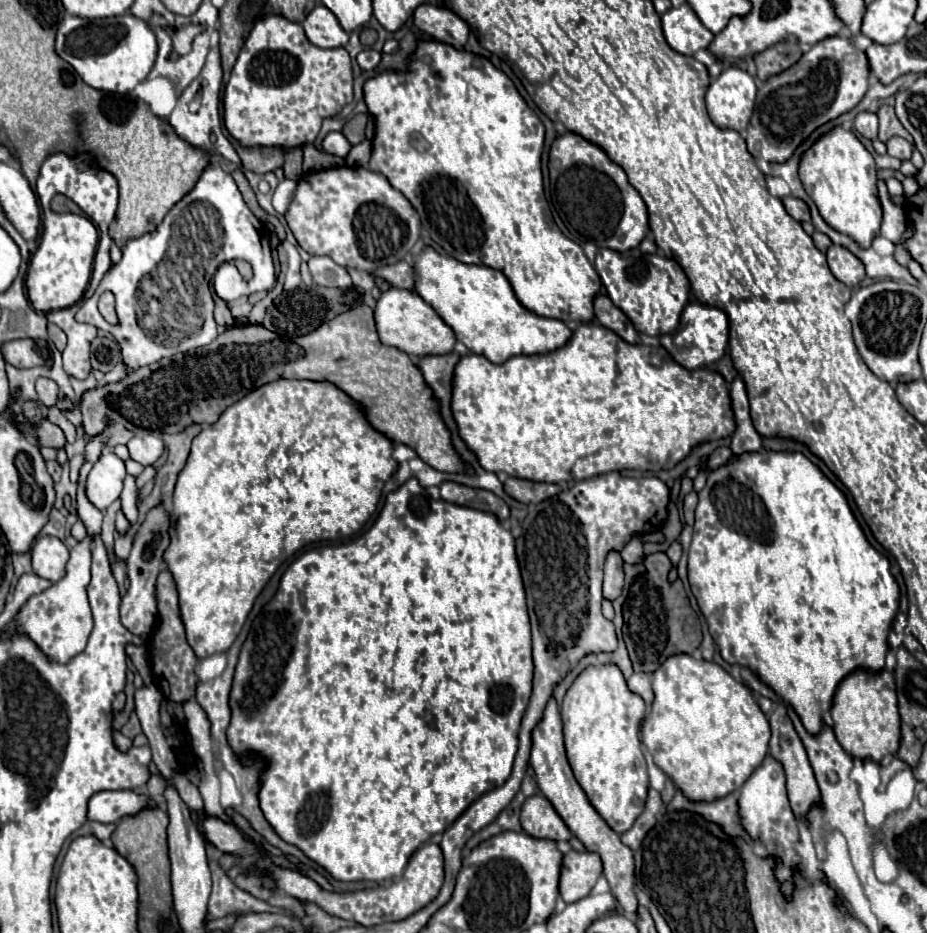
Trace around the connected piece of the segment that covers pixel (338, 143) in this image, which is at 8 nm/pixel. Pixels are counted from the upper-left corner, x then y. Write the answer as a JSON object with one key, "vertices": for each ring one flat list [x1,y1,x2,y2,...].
{"vertices":[[331,131,323,137,321,141,321,147,325,153,331,153,331,155,337,155,337,157,345,157,351,149,351,143,343,137,341,131]]}

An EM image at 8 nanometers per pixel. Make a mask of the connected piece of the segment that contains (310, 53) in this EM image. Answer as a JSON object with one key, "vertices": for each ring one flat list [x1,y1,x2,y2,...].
{"vertices":[[267,15,257,21,251,35,247,37,223,94,224,127,243,147,303,147,317,139,321,121,325,117,333,117,343,105,353,101,353,73,349,53,343,47,315,47,309,43,299,23,277,15]]}

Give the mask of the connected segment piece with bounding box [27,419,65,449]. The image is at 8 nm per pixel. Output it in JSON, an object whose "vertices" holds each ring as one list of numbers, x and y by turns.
{"vertices":[[43,419,41,427,39,429,33,429,27,425,27,431,35,437,39,437,41,445,45,447,53,447,53,449,61,449,65,445,65,435,63,431,57,427,57,425,51,425,47,419]]}

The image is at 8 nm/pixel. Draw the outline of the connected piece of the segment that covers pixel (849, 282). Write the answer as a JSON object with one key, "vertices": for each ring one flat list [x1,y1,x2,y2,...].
{"vertices":[[831,245,827,251,827,261,829,261,831,273,847,287,857,287,863,283,865,265,849,249,839,247,839,245]]}

